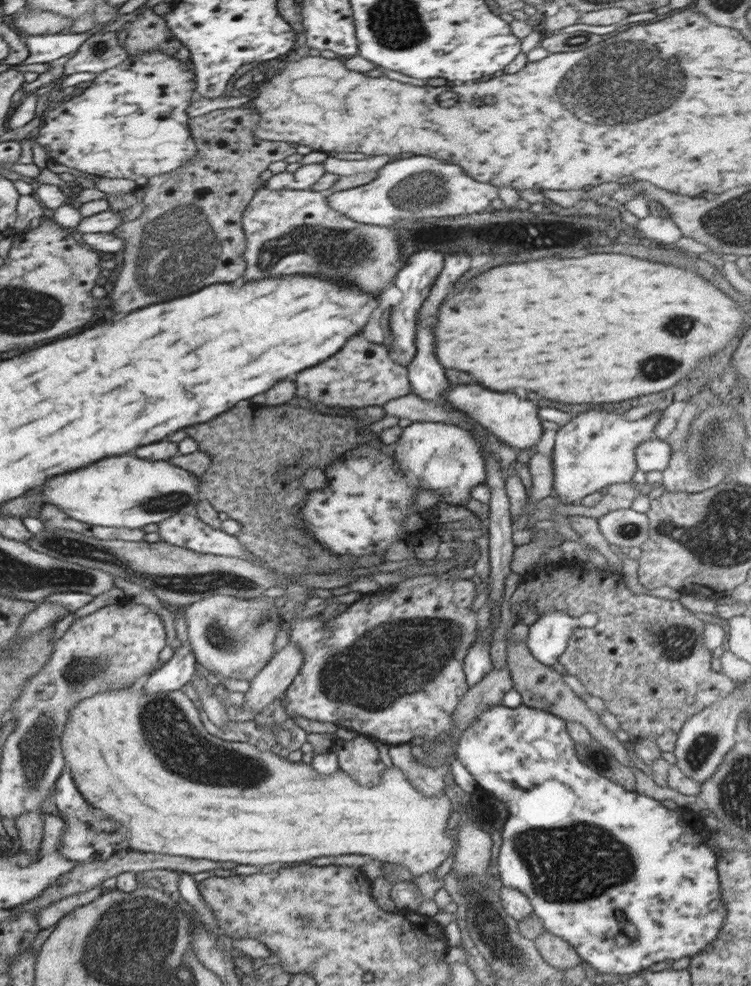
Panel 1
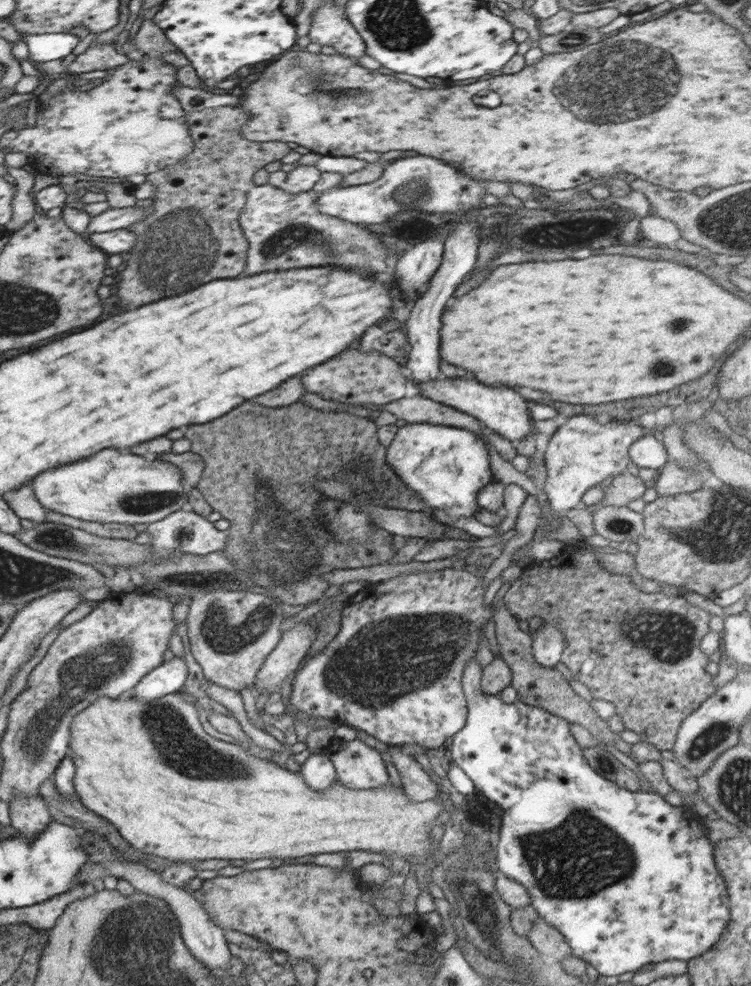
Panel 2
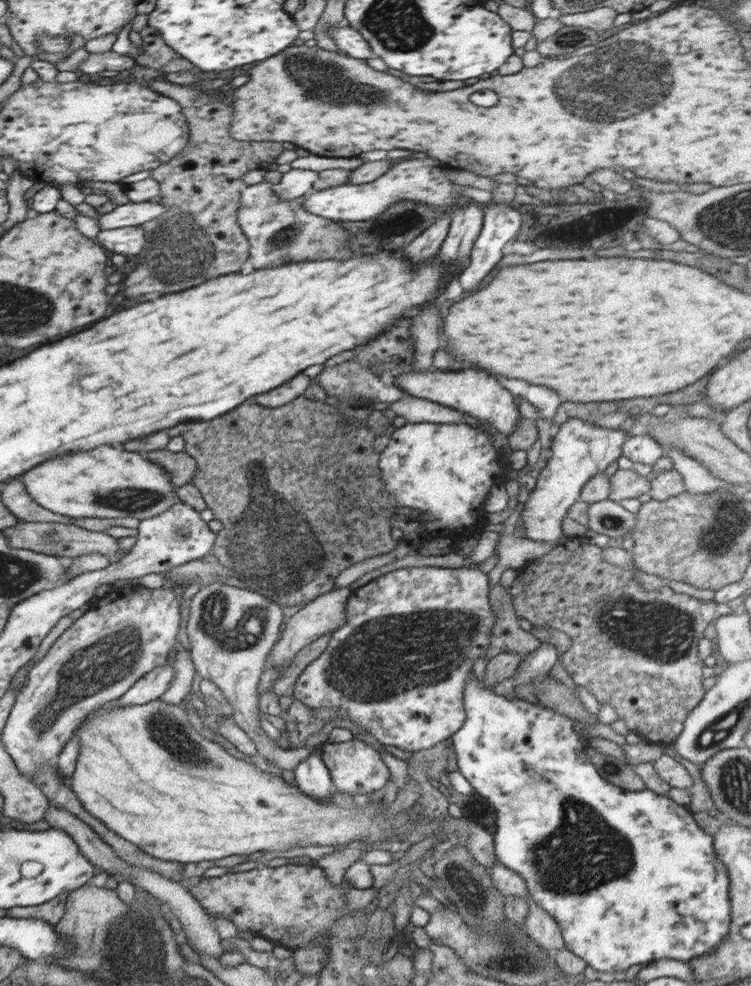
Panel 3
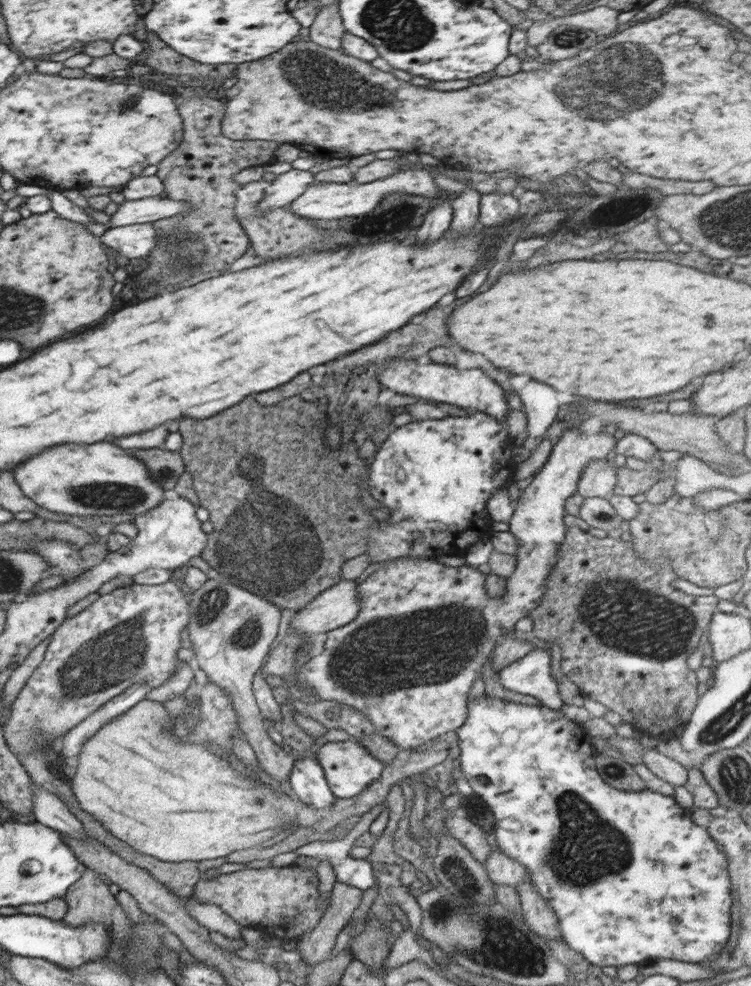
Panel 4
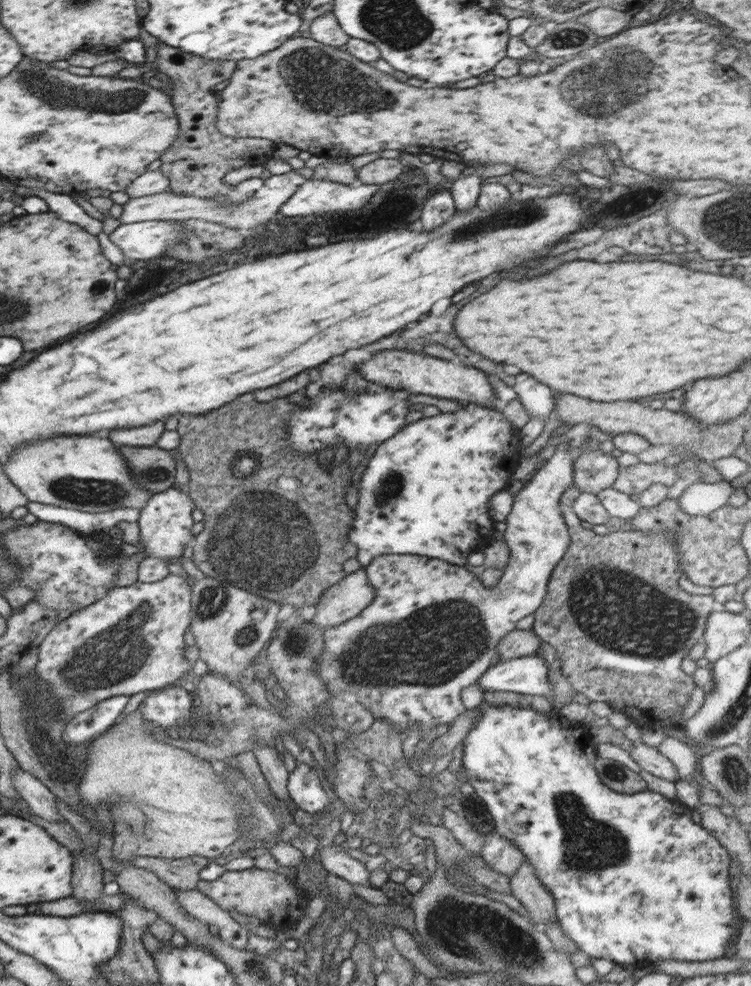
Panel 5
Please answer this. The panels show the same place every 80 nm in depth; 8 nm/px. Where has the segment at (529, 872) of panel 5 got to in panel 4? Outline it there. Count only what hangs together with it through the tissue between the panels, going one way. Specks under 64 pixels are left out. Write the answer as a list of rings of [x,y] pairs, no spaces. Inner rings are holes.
[[[528,874],[516,890],[522,904],[523,920],[526,921],[528,929],[546,939],[546,942],[554,941],[554,938],[561,938],[554,909],[536,892],[529,881]]]

